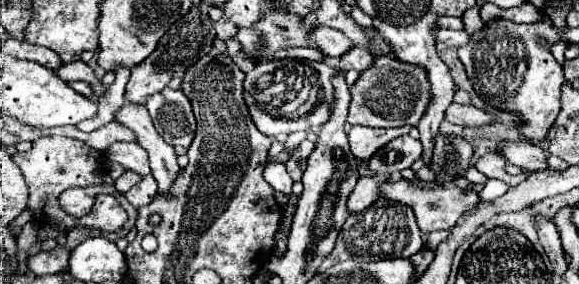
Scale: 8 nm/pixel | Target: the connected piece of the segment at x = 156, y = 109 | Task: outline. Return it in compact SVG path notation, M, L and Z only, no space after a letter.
M163 89L147 101L147 111L157 133L169 145L189 147L195 137L195 115L189 99L181 89Z

